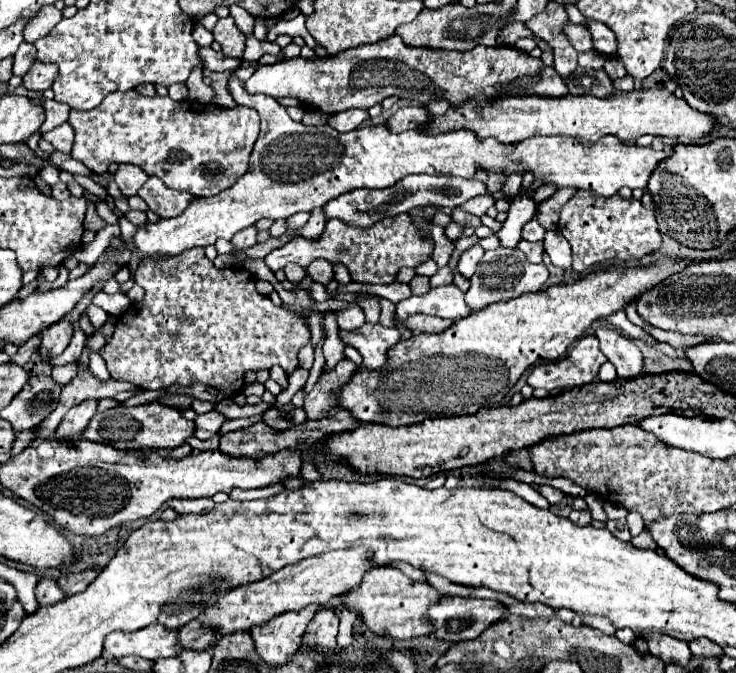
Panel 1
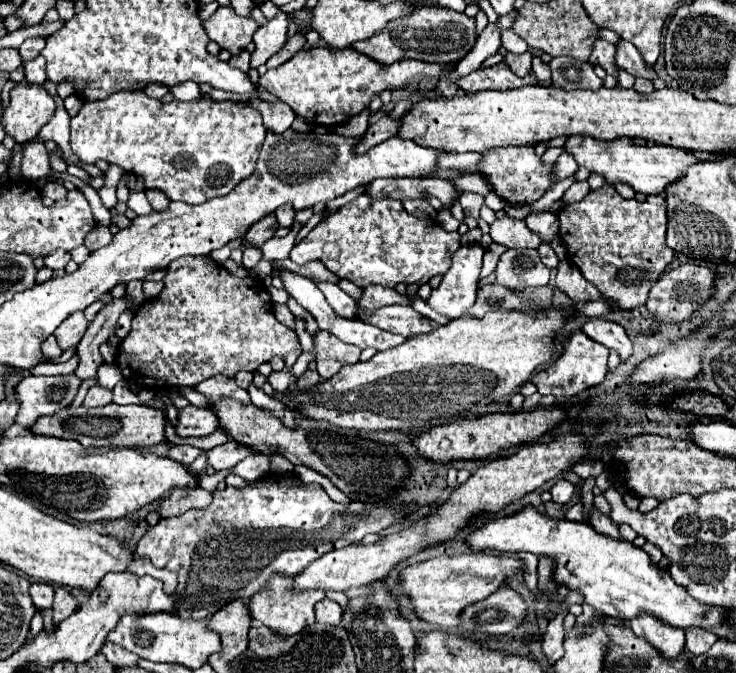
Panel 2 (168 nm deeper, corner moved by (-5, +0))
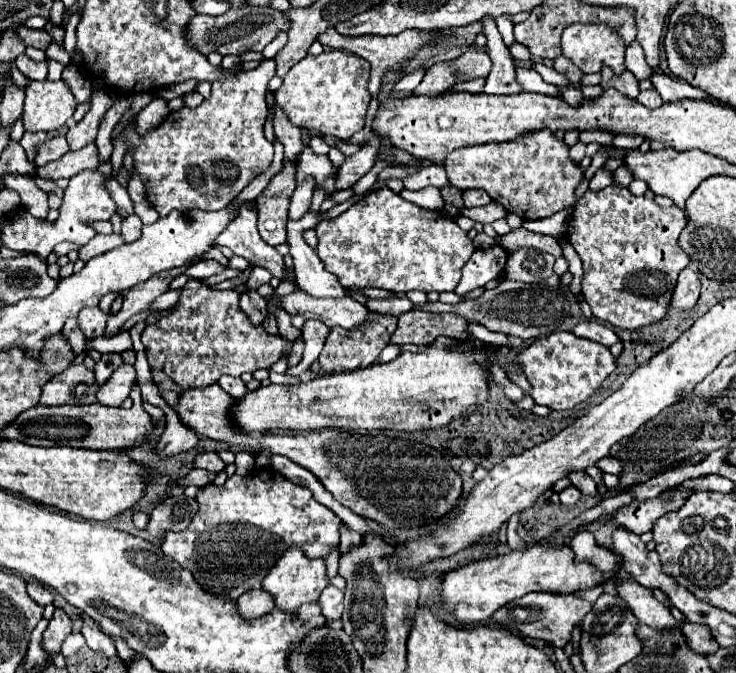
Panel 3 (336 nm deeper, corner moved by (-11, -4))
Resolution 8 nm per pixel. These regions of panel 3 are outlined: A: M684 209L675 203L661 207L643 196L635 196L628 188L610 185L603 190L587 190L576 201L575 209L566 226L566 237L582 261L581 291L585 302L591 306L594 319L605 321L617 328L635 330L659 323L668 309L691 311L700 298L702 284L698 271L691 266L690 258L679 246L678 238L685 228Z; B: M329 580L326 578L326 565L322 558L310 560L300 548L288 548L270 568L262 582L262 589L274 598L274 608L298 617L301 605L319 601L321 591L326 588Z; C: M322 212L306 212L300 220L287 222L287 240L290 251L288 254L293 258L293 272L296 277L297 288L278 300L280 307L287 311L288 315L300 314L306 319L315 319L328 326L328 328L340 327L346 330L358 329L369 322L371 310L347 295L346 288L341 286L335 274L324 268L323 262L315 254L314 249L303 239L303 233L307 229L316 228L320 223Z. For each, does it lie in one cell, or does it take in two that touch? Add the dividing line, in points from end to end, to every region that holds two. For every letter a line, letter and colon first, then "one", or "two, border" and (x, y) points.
A: two, border (690, 266), (686, 266), (675, 280), (669, 301), (670, 308)
B: one
C: two, border (297, 288), (316, 297), (336, 298), (346, 295)

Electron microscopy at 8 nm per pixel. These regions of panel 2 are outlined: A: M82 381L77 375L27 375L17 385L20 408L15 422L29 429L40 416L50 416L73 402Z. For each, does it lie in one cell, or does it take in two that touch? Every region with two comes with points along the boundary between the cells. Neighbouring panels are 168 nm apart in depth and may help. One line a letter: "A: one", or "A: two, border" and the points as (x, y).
A: one

